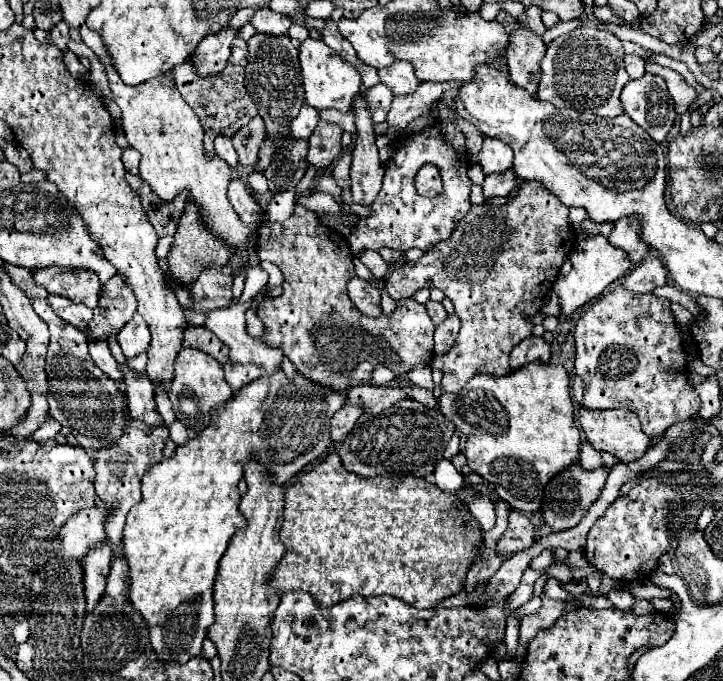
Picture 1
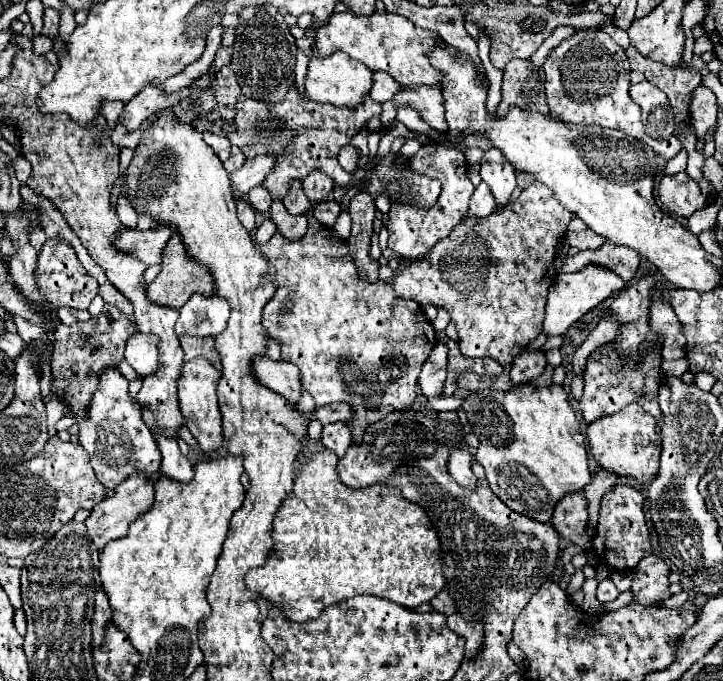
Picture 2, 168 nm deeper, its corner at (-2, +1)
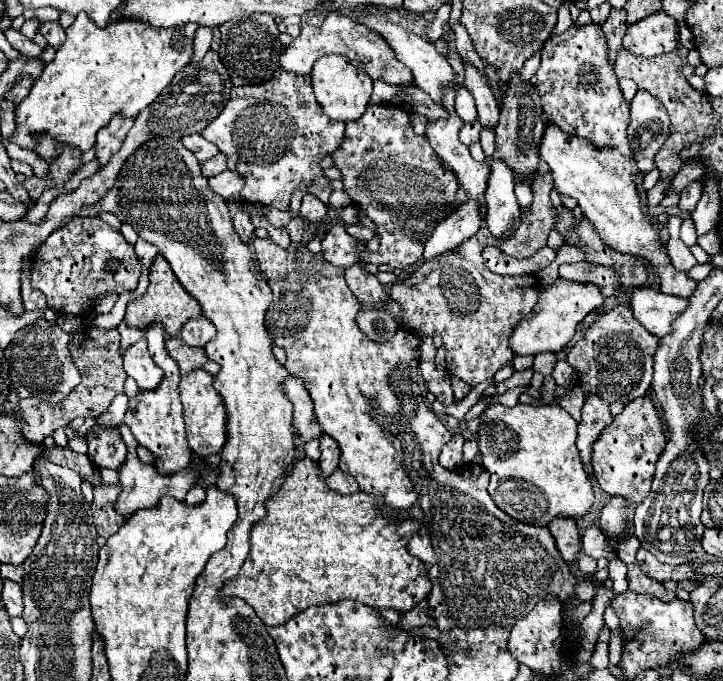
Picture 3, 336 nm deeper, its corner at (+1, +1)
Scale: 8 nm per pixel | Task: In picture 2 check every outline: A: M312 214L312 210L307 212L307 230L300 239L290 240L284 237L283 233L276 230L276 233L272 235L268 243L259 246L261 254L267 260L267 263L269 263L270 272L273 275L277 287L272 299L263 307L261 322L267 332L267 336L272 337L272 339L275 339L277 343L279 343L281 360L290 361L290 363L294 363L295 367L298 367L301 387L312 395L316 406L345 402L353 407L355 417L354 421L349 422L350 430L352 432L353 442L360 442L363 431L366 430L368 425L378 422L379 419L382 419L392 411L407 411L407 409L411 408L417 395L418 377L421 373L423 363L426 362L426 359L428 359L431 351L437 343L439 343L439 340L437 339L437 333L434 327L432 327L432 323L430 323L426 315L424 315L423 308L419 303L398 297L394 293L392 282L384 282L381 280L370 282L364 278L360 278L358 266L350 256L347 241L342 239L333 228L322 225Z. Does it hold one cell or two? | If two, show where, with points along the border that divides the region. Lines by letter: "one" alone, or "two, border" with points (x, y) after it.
A: one

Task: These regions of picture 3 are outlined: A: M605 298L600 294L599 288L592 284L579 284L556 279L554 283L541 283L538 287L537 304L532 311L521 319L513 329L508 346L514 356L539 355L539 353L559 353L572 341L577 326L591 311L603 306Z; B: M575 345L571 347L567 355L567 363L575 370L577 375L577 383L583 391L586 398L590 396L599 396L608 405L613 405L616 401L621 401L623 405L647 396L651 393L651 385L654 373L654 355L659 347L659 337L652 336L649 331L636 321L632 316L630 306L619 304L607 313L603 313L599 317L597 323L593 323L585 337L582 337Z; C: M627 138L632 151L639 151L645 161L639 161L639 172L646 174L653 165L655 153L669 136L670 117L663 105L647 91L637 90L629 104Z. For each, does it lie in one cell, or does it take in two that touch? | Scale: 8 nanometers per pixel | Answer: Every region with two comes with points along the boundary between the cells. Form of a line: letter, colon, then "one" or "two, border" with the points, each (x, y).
A: one
B: one
C: one

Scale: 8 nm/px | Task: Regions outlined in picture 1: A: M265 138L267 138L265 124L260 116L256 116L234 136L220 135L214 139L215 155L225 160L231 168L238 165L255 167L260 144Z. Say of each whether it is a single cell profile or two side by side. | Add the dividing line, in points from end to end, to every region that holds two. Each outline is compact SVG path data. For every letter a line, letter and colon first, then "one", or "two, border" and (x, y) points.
A: two, border (231, 137), (230, 139), (239, 164)

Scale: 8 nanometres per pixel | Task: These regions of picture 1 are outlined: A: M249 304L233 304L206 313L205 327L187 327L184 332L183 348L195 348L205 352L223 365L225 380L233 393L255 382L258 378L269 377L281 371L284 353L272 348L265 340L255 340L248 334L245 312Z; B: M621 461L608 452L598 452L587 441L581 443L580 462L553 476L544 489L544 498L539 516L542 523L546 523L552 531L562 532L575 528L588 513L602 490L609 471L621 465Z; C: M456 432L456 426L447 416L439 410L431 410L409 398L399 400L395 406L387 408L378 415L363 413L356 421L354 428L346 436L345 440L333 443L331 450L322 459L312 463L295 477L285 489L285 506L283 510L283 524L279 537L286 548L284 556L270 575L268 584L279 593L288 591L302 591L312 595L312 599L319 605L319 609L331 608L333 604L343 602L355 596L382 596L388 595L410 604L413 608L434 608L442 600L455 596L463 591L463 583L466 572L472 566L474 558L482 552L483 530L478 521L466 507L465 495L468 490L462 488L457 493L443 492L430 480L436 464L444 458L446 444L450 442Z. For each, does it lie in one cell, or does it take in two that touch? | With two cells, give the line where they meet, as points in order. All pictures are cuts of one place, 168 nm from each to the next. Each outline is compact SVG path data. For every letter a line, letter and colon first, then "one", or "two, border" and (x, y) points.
A: two, border (204, 327), (209, 329), (228, 348), (228, 359), (223, 365)
B: two, border (579, 462), (586, 470), (599, 467), (609, 470)
C: two, border (331, 449), (349, 471), (361, 477), (414, 475), (429, 479)

